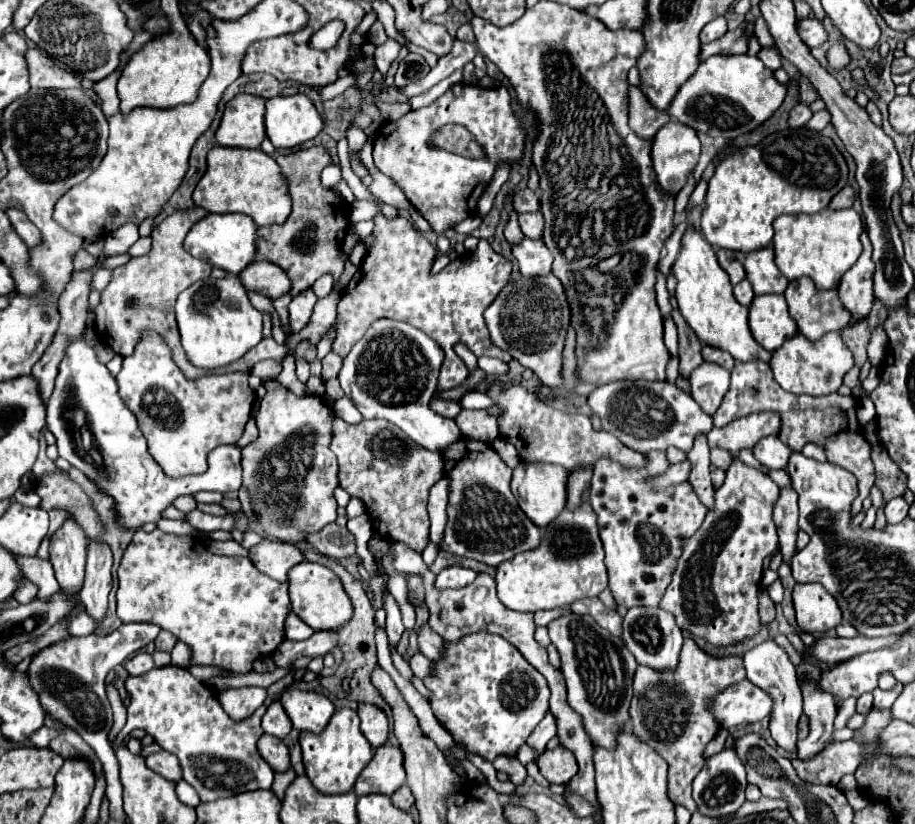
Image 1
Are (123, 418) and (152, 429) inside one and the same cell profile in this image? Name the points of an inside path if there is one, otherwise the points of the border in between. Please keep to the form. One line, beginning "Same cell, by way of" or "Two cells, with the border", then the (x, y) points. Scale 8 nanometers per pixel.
Two cells, with the border (115, 377), (118, 394), (121, 396), (124, 404), (136, 416), (138, 426), (146, 437), (147, 449), (151, 452), (151, 455), (168, 476), (181, 476)

